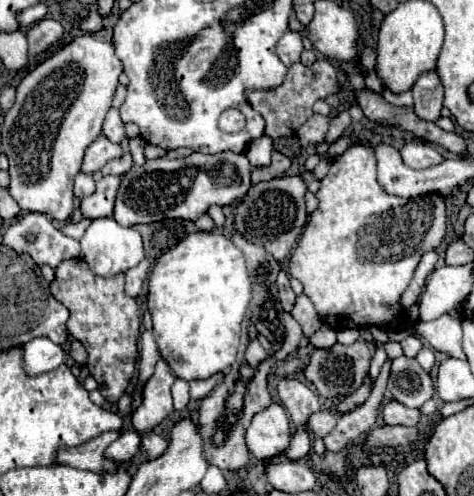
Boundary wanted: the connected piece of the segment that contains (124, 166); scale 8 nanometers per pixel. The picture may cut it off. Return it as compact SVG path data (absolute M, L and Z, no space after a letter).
M123 154L121 158L107 162L107 164L103 166L101 174L103 174L103 176L107 176L107 174L115 174L115 176L121 176L121 174L125 174L125 172L127 172L131 166L133 166L133 160L131 160L131 156L129 156L129 154Z

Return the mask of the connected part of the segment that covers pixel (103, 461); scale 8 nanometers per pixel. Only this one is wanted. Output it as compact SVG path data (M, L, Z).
M105 432L85 444L79 444L73 448L61 448L57 452L55 464L67 464L71 468L91 470L91 472L113 472L117 470L117 464L107 460L103 452L117 436L119 432Z

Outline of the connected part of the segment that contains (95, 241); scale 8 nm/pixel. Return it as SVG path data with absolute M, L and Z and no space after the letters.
M97 218L89 224L81 238L81 258L97 276L115 276L137 266L145 258L141 234L135 228L119 226L113 218Z

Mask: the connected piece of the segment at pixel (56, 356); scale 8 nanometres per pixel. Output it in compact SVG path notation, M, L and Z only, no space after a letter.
M33 338L23 344L23 368L29 376L39 376L43 372L55 370L63 362L65 350L53 344L49 338Z

